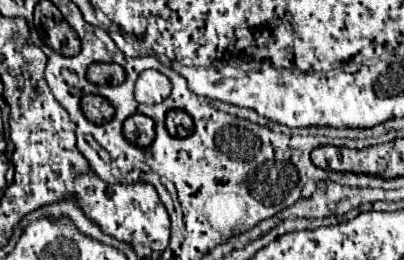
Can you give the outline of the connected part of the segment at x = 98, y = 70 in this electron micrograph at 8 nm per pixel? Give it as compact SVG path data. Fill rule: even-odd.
M92 63L86 77L94 85L120 85L126 79L124 69L116 63Z

